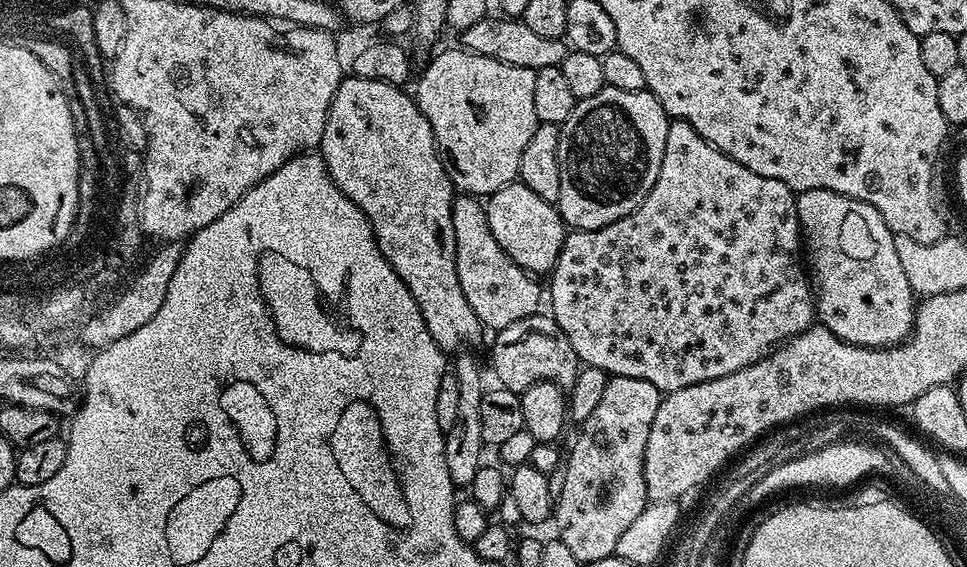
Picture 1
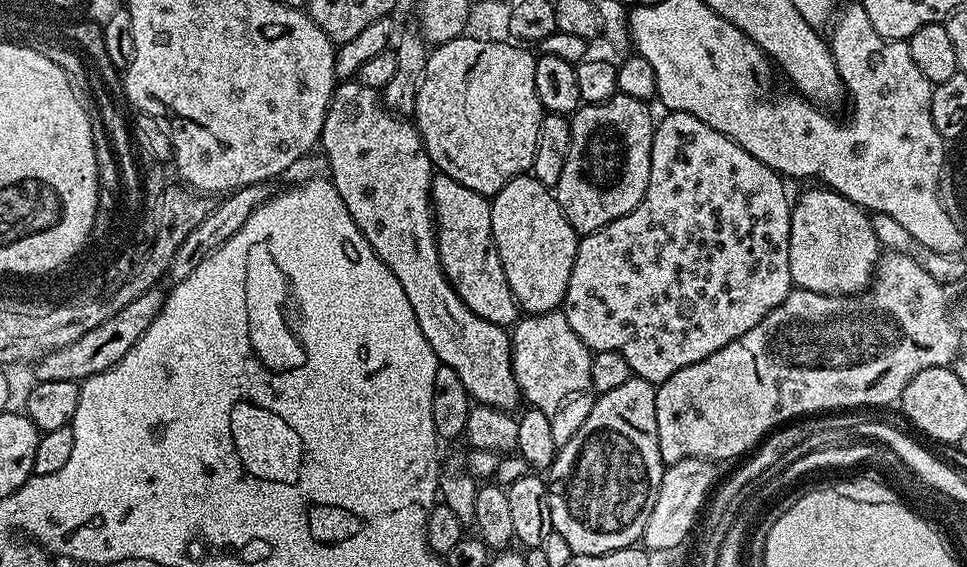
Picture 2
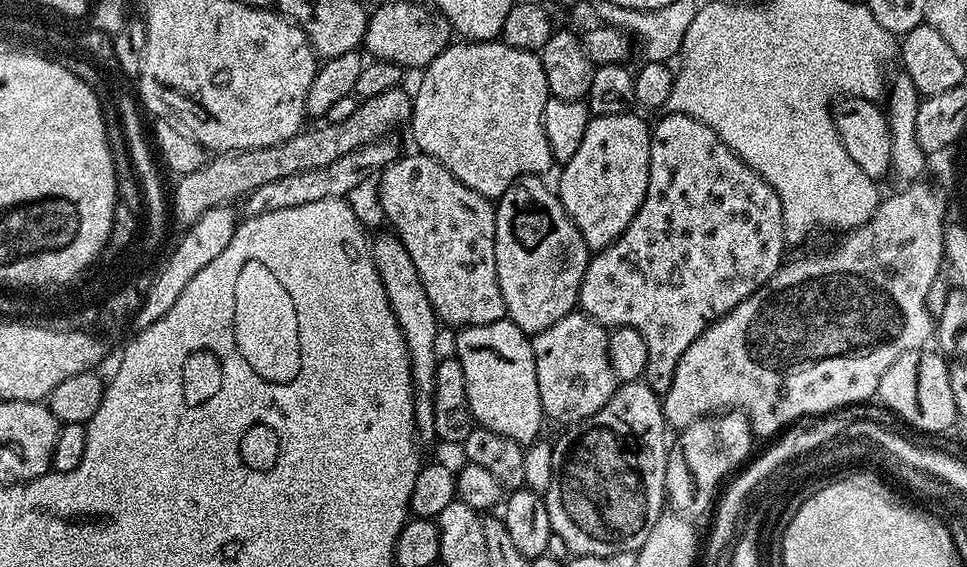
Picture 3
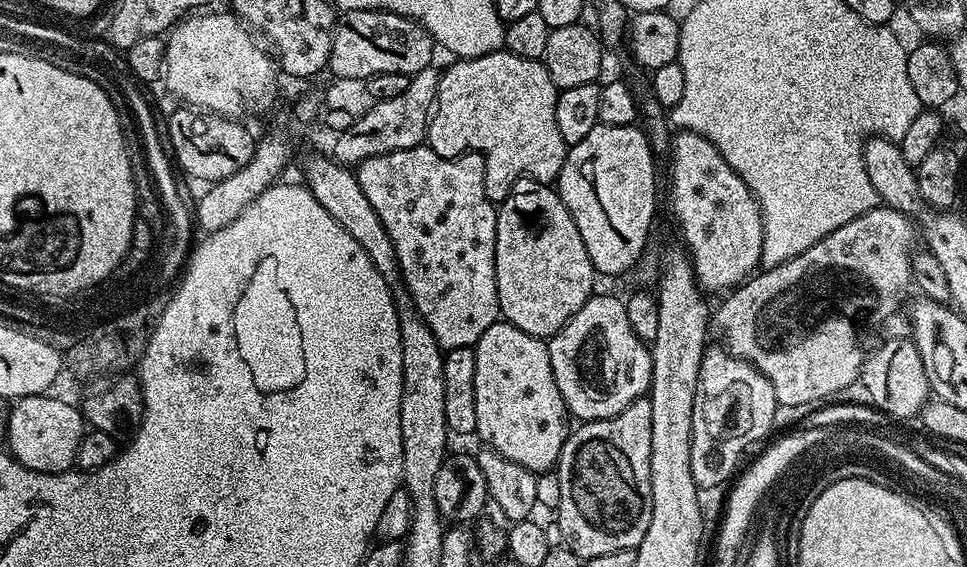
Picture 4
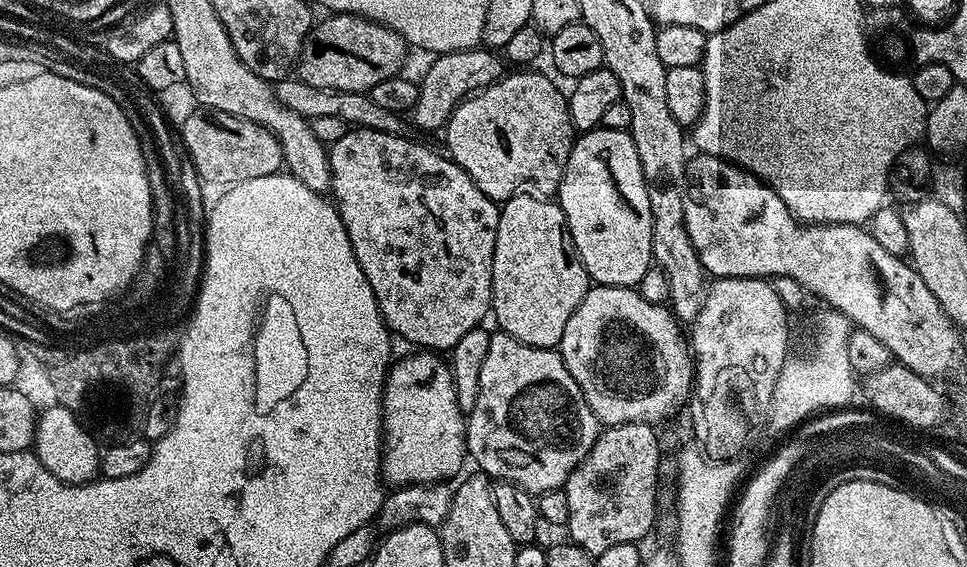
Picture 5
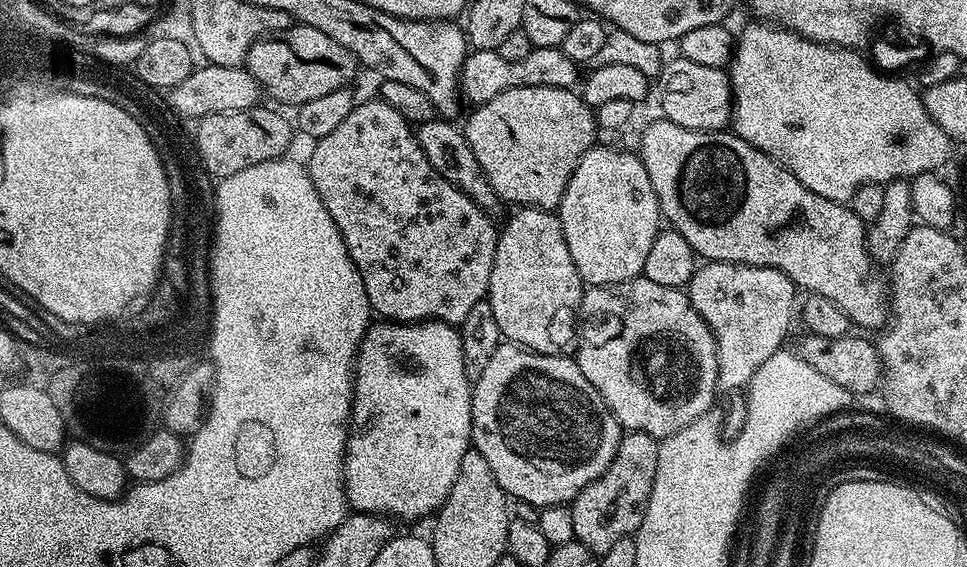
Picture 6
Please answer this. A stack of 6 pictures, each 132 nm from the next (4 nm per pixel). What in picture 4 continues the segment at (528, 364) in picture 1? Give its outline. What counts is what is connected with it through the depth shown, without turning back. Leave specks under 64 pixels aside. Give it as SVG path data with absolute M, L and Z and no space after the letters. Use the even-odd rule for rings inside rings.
M593 294L589 296L584 305L560 327L560 331L547 341L548 353L550 354L550 366L554 370L554 380L564 399L565 409L567 409L571 415L573 412L578 418L577 421L605 420L611 416L617 416L622 410L629 408L634 401L641 399L652 387L652 353L649 345L641 340L638 333L630 326L630 318L626 314L624 306L625 301L623 299L619 300L616 296L599 296L599 294Z

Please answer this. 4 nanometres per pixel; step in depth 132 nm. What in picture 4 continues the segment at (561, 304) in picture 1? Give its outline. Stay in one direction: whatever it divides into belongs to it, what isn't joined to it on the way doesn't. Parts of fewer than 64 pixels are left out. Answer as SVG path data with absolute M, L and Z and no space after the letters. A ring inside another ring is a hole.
M683 130L677 131L670 140L671 156L672 161L668 164L668 204L672 207L672 216L676 219L677 226L680 227L680 236L684 239L685 244L683 247L691 259L697 284L708 294L720 291L720 293L723 293L725 290L731 290L743 284L745 280L749 279L761 267L760 255L762 254L762 242L764 241L764 223L762 222L762 214L760 213L760 203L756 201L754 194L746 186L746 182L742 182L740 175L730 166L730 162L726 162L726 158L722 158L722 154L718 154L714 142L710 142L705 136Z

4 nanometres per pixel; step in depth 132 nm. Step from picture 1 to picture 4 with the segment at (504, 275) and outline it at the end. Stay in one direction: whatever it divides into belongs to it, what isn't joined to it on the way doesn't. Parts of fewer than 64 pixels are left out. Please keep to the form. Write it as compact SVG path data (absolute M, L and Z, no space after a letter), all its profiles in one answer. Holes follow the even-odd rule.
M421 146L419 148L407 148L390 154L378 154L366 158L362 163L355 165L354 171L358 178L358 186L362 186L362 194L374 206L374 214L382 218L382 226L386 228L386 234L390 234L390 242L394 242L396 251L396 262L398 265L398 276L406 289L412 305L418 310L418 314L426 322L434 334L436 341L440 343L441 349L470 348L490 330L490 326L501 319L500 303L498 302L498 290L496 289L496 214L497 205L486 194L486 182L484 181L484 158L478 152L465 152L463 156L456 159L442 158L433 148Z

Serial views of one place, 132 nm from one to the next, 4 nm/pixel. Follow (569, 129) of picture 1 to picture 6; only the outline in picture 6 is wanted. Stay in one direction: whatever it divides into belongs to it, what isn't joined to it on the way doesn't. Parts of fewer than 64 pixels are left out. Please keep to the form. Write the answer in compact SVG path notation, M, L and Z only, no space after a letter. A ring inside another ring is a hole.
M593 146L578 162L558 209L566 246L570 246L570 258L574 258L580 279L588 286L621 284L641 275L646 266L646 254L650 254L650 246L654 246L654 238L662 230L660 203L639 155L635 151L600 147Z

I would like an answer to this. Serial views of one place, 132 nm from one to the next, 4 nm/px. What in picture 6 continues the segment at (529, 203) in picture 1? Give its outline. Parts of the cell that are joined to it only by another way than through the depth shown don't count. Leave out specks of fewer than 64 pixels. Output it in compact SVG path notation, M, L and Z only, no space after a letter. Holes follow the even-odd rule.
M520 206L513 212L516 213L505 222L504 228L502 224L496 237L494 266L490 270L490 286L486 297L494 310L501 337L530 352L540 352L543 356L571 353L578 343L578 313L586 285L574 266L574 258L570 258L570 246L566 246L560 217L555 211L546 208Z

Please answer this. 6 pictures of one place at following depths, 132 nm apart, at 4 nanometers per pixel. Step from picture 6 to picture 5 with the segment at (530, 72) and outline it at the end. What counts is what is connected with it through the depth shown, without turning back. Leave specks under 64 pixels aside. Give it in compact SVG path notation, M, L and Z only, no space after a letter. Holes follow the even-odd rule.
M487 46L446 52L433 60L436 61L429 66L424 80L419 81L420 93L416 105L410 109L413 122L428 132L434 128L443 129L461 100L479 92L481 88L488 88L506 72L505 61Z

